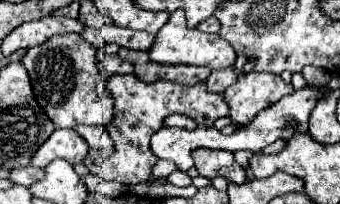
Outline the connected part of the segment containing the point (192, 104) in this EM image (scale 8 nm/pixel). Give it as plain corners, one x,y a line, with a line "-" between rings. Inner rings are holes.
131,73
113,75
109,79
109,91
115,97
115,117
107,125
107,131
115,143
115,153
101,163
101,177
123,185
137,185
149,179
151,167
157,163
157,157
149,155
149,139
163,127
165,117
181,113
201,125
213,125
219,117
227,115
227,103
223,101
221,93
211,93
205,81
191,87
183,87
171,81
141,83
141,79
135,79
135,75

